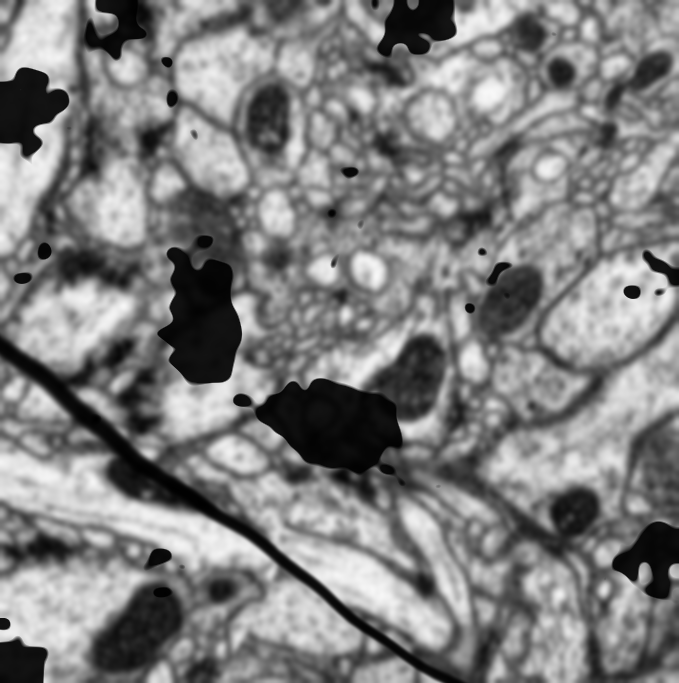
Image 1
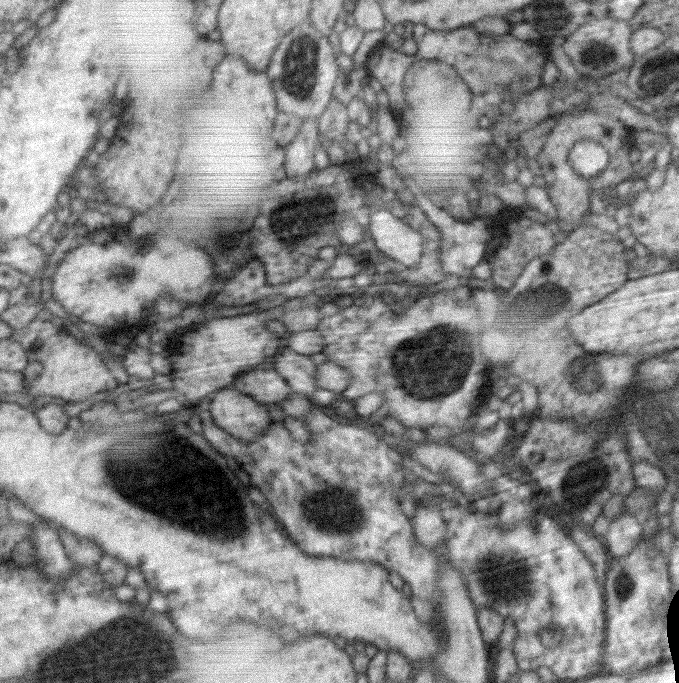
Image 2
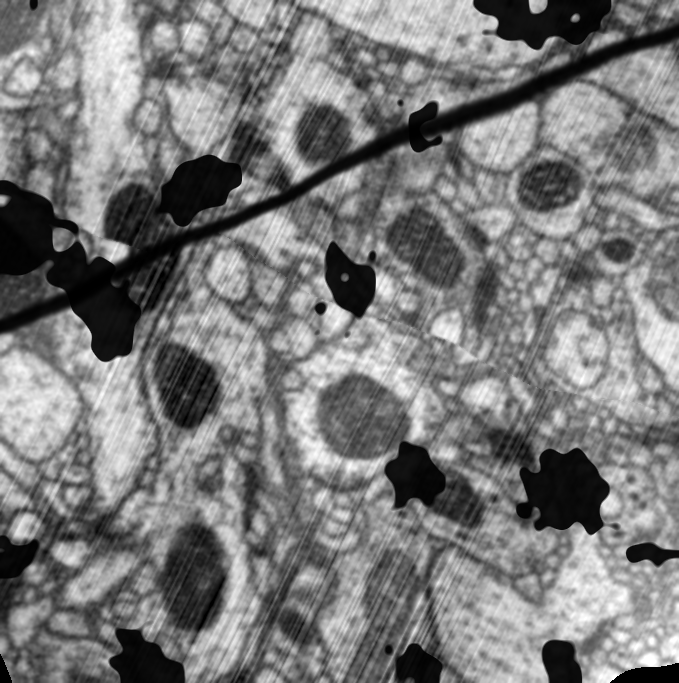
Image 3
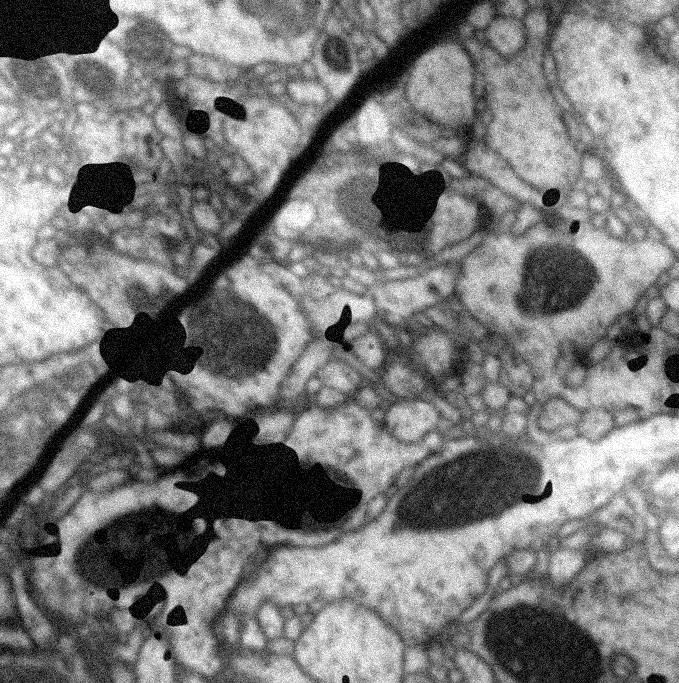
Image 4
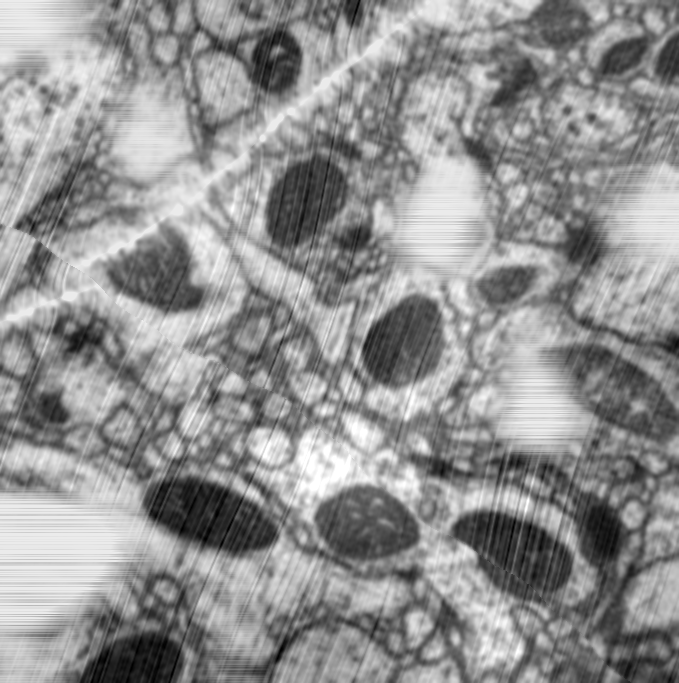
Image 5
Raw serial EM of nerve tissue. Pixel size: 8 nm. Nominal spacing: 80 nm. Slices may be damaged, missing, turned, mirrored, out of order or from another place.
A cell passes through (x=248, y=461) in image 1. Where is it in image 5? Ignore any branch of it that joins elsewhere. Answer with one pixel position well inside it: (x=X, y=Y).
(x=271, y=446)

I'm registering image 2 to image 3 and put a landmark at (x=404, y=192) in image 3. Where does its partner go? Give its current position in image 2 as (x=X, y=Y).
(x=243, y=220)

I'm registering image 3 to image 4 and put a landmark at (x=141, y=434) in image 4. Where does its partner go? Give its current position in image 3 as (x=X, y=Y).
(x=300, y=534)

